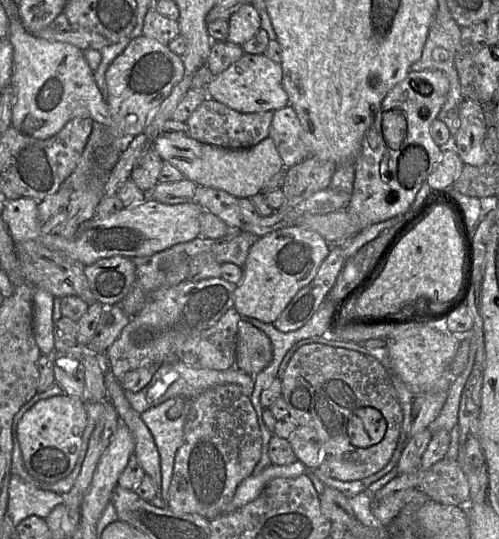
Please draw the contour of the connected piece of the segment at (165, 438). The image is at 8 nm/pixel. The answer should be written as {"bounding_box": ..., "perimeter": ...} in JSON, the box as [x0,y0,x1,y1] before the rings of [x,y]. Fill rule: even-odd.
{"bounding_box":[141,399,192,507],"perimeter":[[[168,399],[141,414],[141,419],[151,432],[160,456],[160,496],[168,507],[169,488],[174,471],[175,457],[184,441],[184,426],[192,400],[185,400],[184,409],[176,419],[169,419],[167,412],[176,402]]]}

